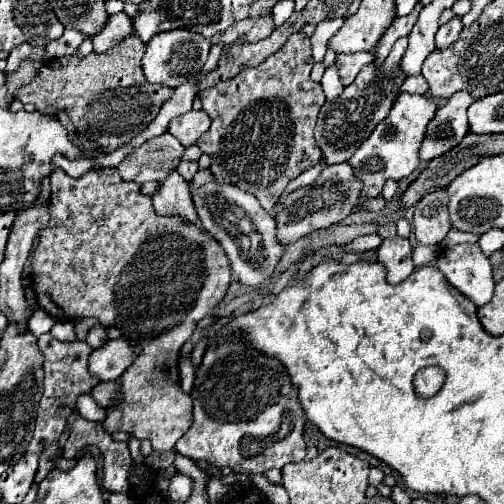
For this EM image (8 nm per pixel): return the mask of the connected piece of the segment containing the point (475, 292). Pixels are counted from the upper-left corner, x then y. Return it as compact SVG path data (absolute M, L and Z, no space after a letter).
M457 244L447 248L437 258L437 268L453 288L457 288L477 306L485 306L493 298L493 268L479 244Z

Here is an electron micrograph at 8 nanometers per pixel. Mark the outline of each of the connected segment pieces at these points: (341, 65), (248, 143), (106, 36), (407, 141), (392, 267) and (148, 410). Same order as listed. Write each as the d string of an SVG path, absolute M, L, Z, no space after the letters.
M355 52L355 54L337 56L337 68L339 68L339 78L343 86L349 86L357 78L361 68L365 64L371 64L373 60L375 60L373 52Z
M297 32L277 54L267 58L261 66L245 68L239 76L219 82L215 88L203 90L199 94L203 110L211 116L213 124L197 140L197 146L211 156L211 172L215 176L215 182L239 186L241 190L253 194L267 212L273 210L275 202L279 200L279 194L283 194L285 186L293 178L297 178L307 168L317 166L323 158L321 148L313 138L313 128L317 122L319 108L325 104L325 94L321 86L309 78L311 68L313 58L309 38L303 32Z
M125 12L111 14L111 18L109 18L107 26L103 28L103 32L93 36L95 52L105 52L111 46L115 46L117 42L125 40L127 36L133 36L133 20L131 20L131 16L127 16Z
M401 94L397 104L391 108L389 116L377 124L373 134L357 148L349 164L357 170L357 178L363 180L365 196L379 196L381 188L389 178L401 180L407 178L415 168L419 168L419 148L425 138L425 130L429 120L433 120L433 114L437 112L437 104L425 96L417 94Z
M395 238L395 240L383 240L379 248L379 262L387 268L387 282L399 284L415 270L413 264L413 248L409 240Z
M105 168L105 170L89 170L87 174L79 176L79 178L71 178L67 176L63 170L53 170L51 174L51 204L49 204L49 224L45 228L41 228L37 232L37 246L33 250L31 256L31 286L33 292L37 292L37 302L41 304L41 308L51 314L57 320L63 318L99 318L103 326L115 326L119 330L123 330L123 338L129 338L137 344L141 344L141 354L135 358L135 362L129 366L129 370L123 372L121 376L121 404L117 408L109 408L107 410L107 418L103 422L103 428L113 434L113 432L127 432L133 434L135 438L149 438L153 450L173 450L175 442L189 430L191 426L191 396L183 394L181 386L179 386L179 370L177 370L177 360L179 360L179 350L181 346L191 338L191 334L197 328L197 322L205 316L209 316L213 312L213 308L223 300L229 284L231 284L231 264L229 258L223 254L221 244L207 232L201 232L197 226L181 222L179 218L163 218L157 216L153 206L151 206L151 196L141 192L139 184L133 182L125 182L121 180L121 176L117 174L117 168Z

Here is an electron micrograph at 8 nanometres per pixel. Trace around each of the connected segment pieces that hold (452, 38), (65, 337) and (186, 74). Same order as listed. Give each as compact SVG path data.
M459 16L442 25L437 36L435 36L435 48L443 50L443 48L451 46L451 42L457 42L461 30L463 30L463 25Z
M55 324L55 326L51 328L51 334L53 334L57 340L63 340L63 342L73 342L73 340L77 340L75 330L73 330L73 324Z
M169 30L165 34L157 34L147 42L147 52L143 56L143 72L149 82L159 82L171 88L177 88L185 82L191 82L207 62L209 56L209 40L201 38L201 34L193 34L191 30Z

